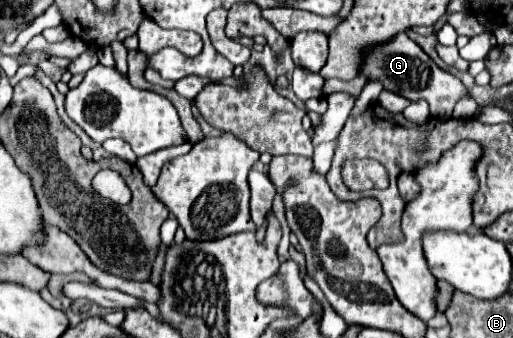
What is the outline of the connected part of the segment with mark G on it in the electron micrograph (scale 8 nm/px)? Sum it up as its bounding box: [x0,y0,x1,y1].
[360,32,466,120]

